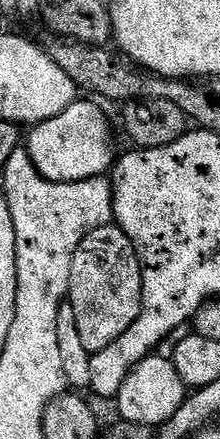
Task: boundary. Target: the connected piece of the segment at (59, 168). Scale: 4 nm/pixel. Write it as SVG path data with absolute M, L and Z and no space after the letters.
M79 98L52 120L39 122L29 131L26 153L42 178L49 182L72 183L103 177L116 160L112 130L97 101Z

